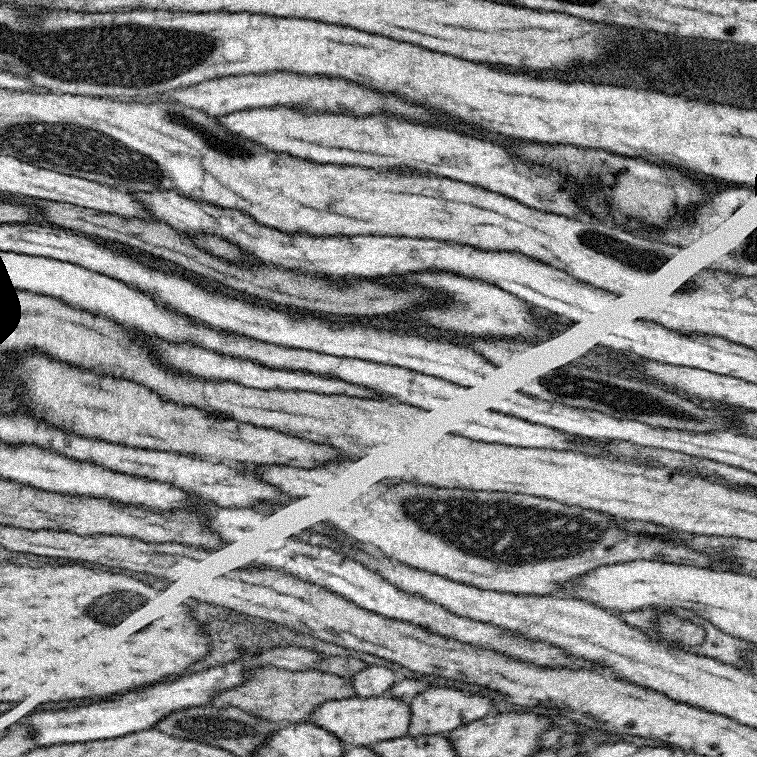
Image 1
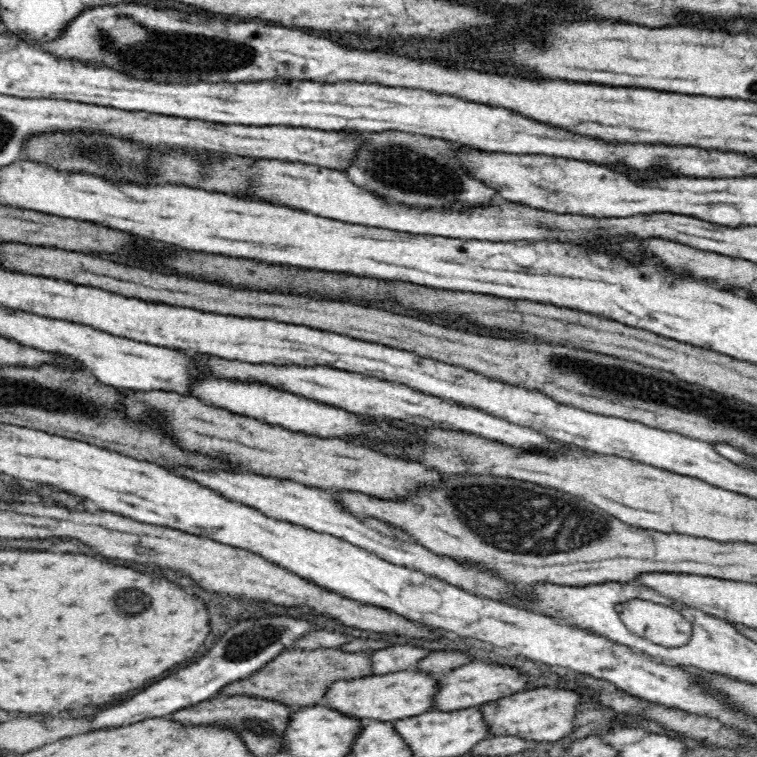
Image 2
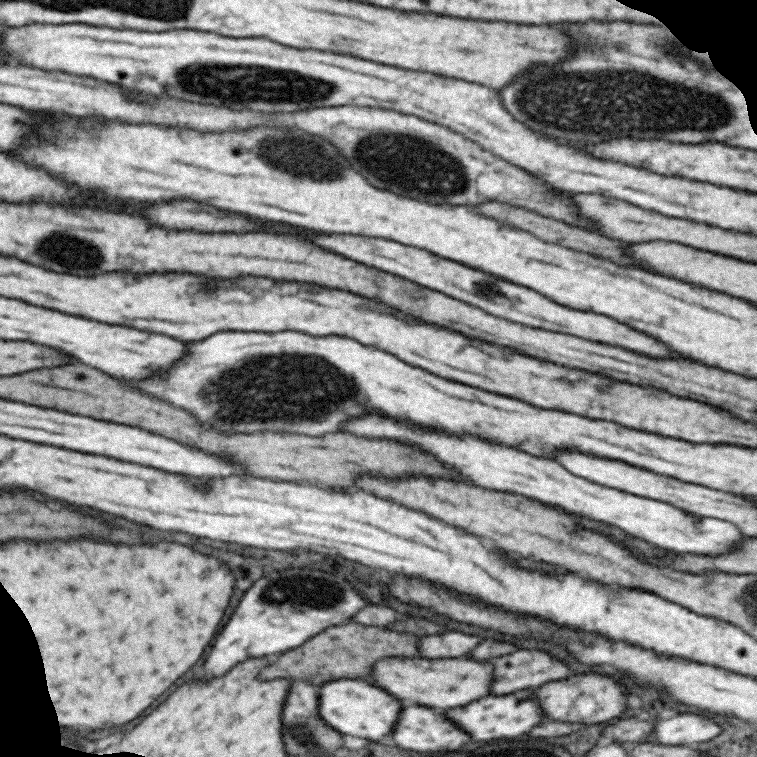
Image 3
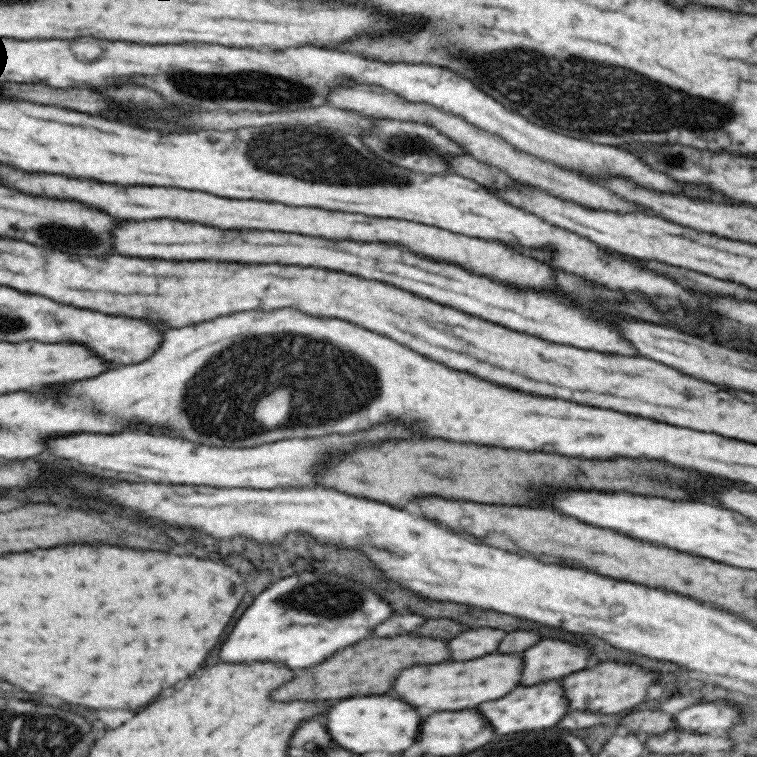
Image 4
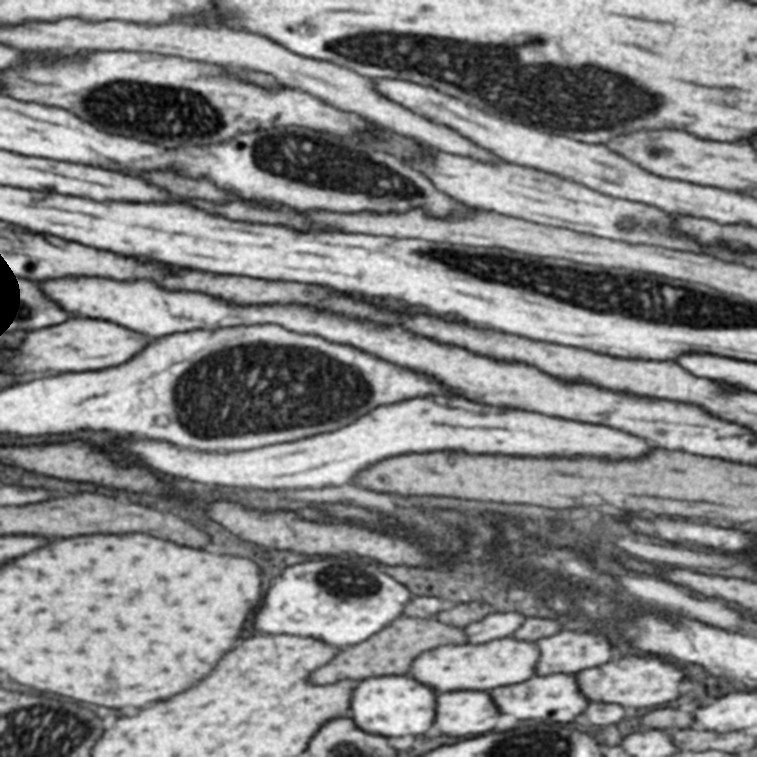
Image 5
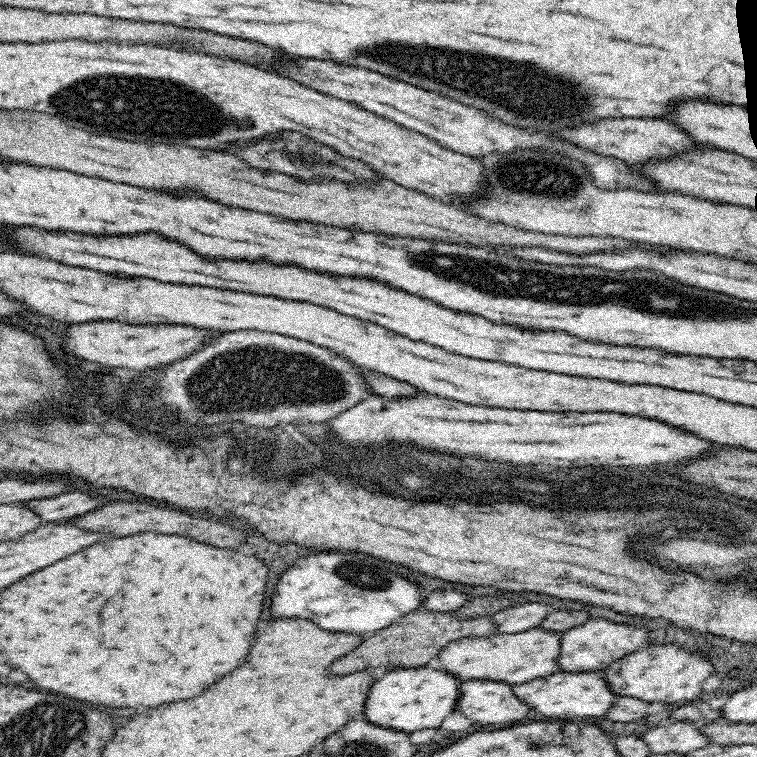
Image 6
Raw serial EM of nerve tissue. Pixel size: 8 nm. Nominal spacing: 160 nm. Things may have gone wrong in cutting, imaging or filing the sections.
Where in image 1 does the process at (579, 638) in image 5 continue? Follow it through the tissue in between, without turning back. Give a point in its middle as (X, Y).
(433, 712)

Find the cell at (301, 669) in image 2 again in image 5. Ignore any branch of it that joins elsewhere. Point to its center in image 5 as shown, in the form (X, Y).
(391, 652)

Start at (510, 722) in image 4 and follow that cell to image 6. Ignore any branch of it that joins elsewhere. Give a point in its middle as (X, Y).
(563, 694)

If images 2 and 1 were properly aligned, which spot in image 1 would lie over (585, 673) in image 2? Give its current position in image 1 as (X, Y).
(590, 681)

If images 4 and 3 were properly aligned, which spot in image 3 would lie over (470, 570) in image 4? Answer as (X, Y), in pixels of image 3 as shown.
(476, 563)

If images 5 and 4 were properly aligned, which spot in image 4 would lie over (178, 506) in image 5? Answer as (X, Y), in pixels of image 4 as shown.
(177, 508)

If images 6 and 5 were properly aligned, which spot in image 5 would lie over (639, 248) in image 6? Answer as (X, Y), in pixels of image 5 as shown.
(641, 246)

